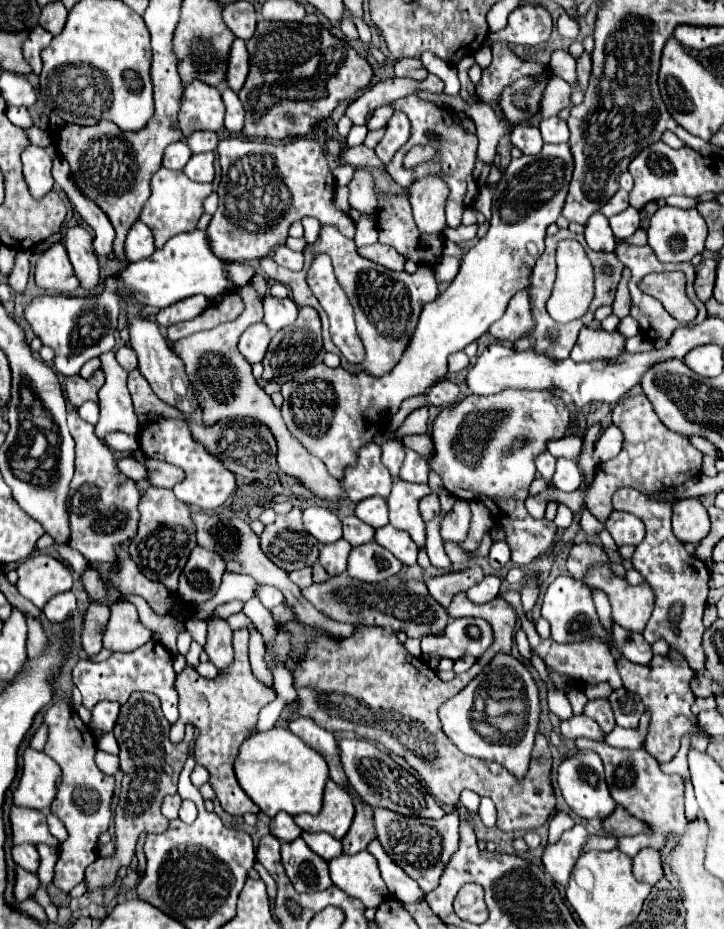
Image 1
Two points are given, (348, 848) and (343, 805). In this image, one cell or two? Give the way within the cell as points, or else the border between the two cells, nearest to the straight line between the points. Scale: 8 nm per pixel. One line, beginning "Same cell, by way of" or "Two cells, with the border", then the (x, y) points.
Two cells, with the border (341, 841), (349, 831), (355, 815), (354, 802), (351, 795), (348, 795), (347, 788)

